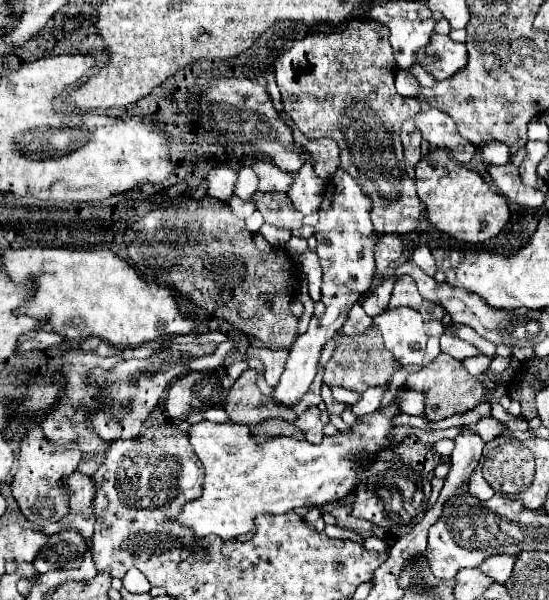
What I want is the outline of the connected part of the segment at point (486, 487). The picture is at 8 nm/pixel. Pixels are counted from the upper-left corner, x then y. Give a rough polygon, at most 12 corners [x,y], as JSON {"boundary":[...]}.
{"boundary":[[481,463],[470,478],[469,493],[479,499],[503,495],[485,481]]}

